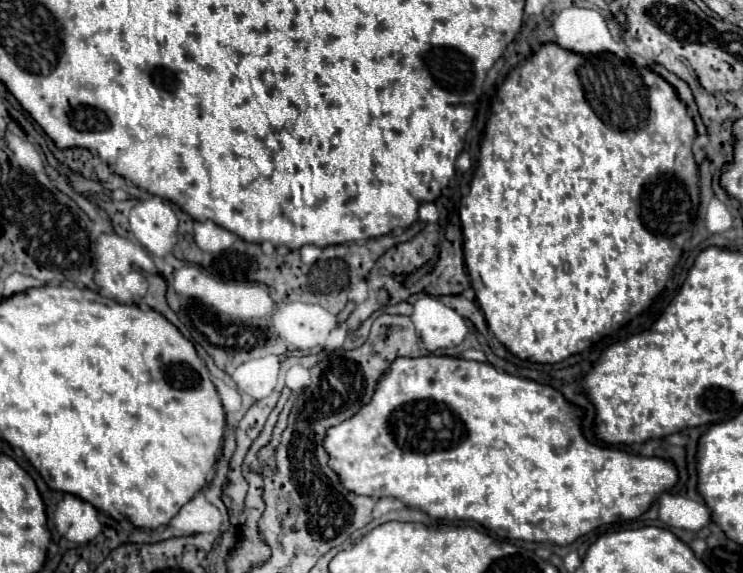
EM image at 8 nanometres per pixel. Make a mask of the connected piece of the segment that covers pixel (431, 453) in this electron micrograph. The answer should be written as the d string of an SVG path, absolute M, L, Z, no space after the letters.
M399 357L395 359L385 375L377 381L375 393L367 405L363 405L353 417L345 419L343 423L327 429L323 437L323 449L329 455L329 467L337 473L339 483L355 493L367 497L393 497L403 501L411 509L419 509L437 521L475 521L485 529L493 531L503 539L521 539L521 541L549 541L555 545L571 545L577 537L615 521L629 521L637 519L641 513L649 509L655 497L677 483L677 469L671 461L657 459L657 457L639 457L611 447L599 447L589 443L579 429L579 419L583 411L565 401L565 397L543 383L531 381L524 377L517 377L505 371L497 371L489 363L475 363L457 357Z

